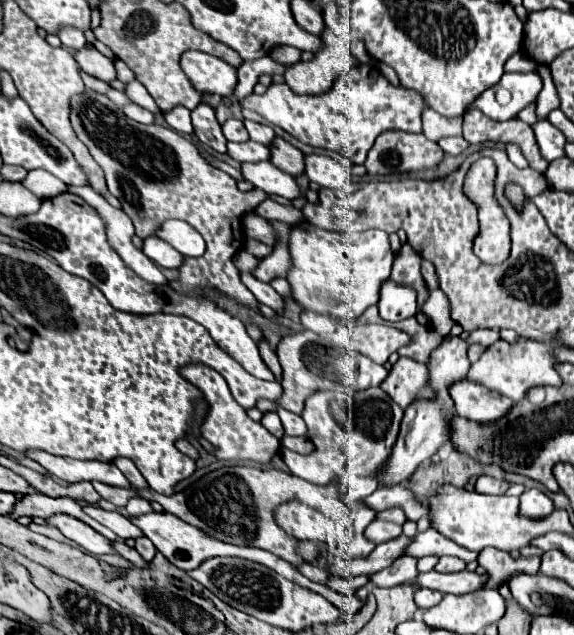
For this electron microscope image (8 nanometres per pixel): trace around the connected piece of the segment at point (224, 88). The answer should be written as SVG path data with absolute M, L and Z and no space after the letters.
M189 50L181 58L181 68L191 84L205 94L227 96L237 84L237 70L211 54Z

